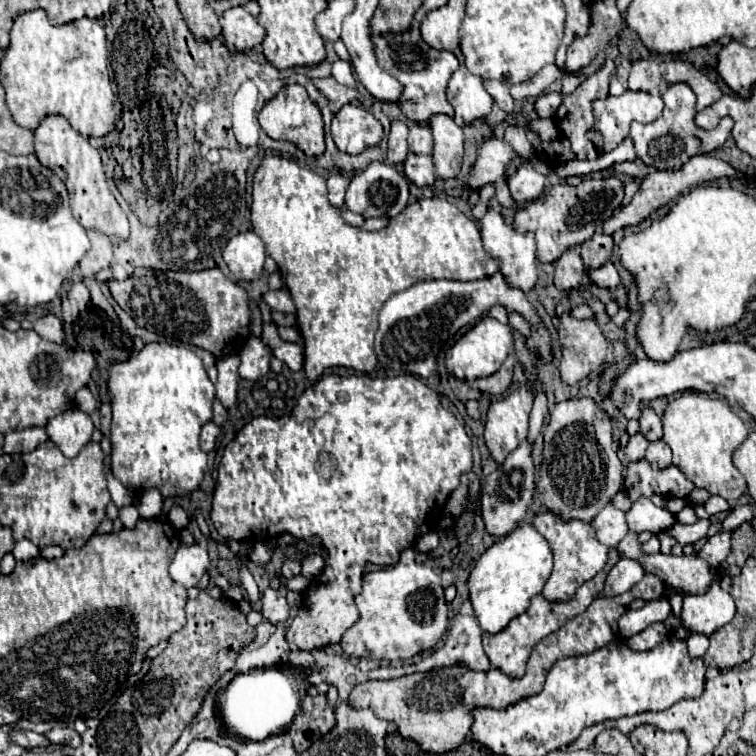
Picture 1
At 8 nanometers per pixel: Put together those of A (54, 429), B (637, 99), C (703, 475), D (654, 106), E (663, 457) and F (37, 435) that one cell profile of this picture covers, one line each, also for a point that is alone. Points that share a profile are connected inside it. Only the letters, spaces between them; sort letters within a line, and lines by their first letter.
A
B D
C
E
F

